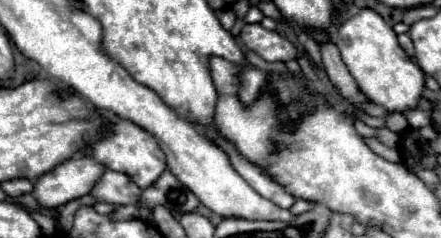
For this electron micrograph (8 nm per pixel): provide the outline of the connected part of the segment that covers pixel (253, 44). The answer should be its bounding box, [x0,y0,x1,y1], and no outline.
[238,24,298,62]

